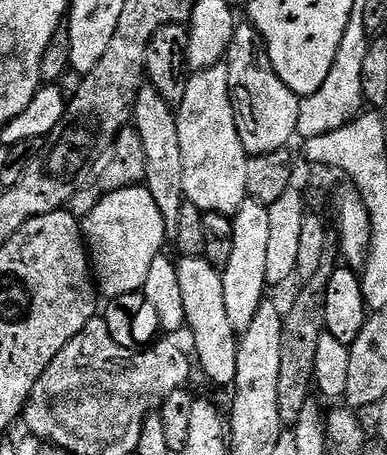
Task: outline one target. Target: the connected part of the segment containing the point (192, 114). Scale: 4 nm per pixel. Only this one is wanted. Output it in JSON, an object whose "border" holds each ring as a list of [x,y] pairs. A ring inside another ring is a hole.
{"border":[[[221,63],[193,72],[187,78],[187,82],[186,95],[182,95],[182,103],[176,109],[178,139],[182,142],[184,196],[187,204],[198,207],[204,213],[235,215],[242,207],[242,203],[249,200],[246,187],[246,165],[250,154],[242,147],[242,139],[238,139],[238,127],[230,95],[228,66]]]}

